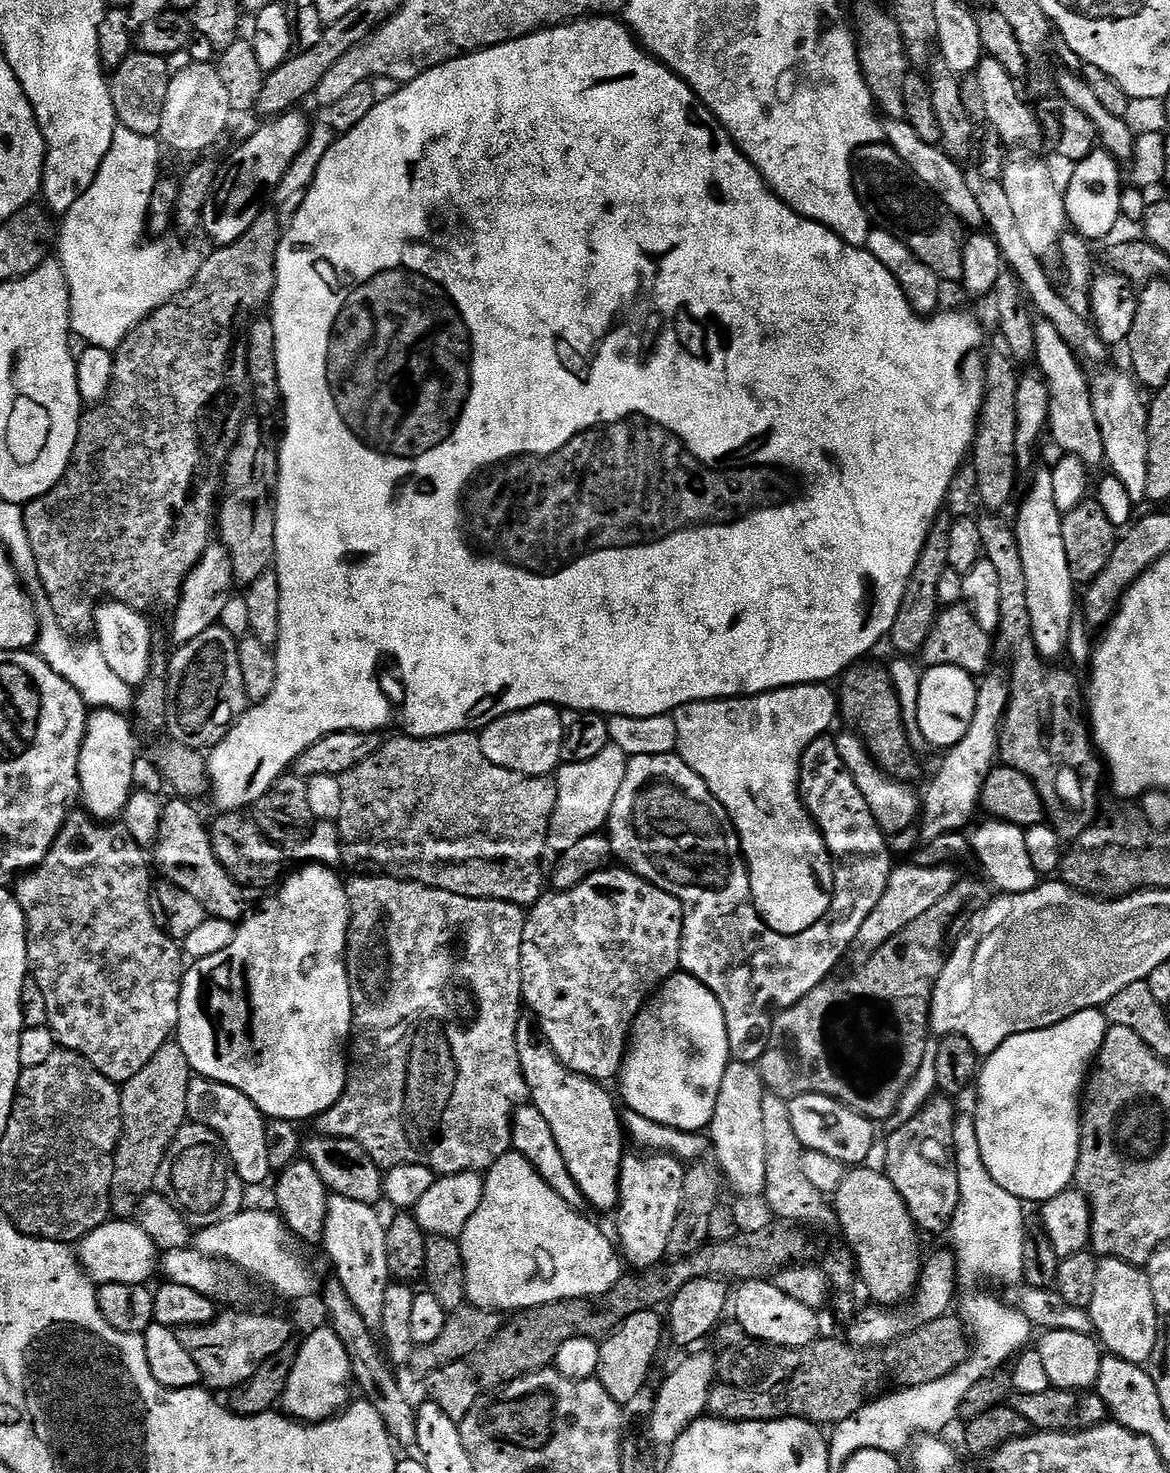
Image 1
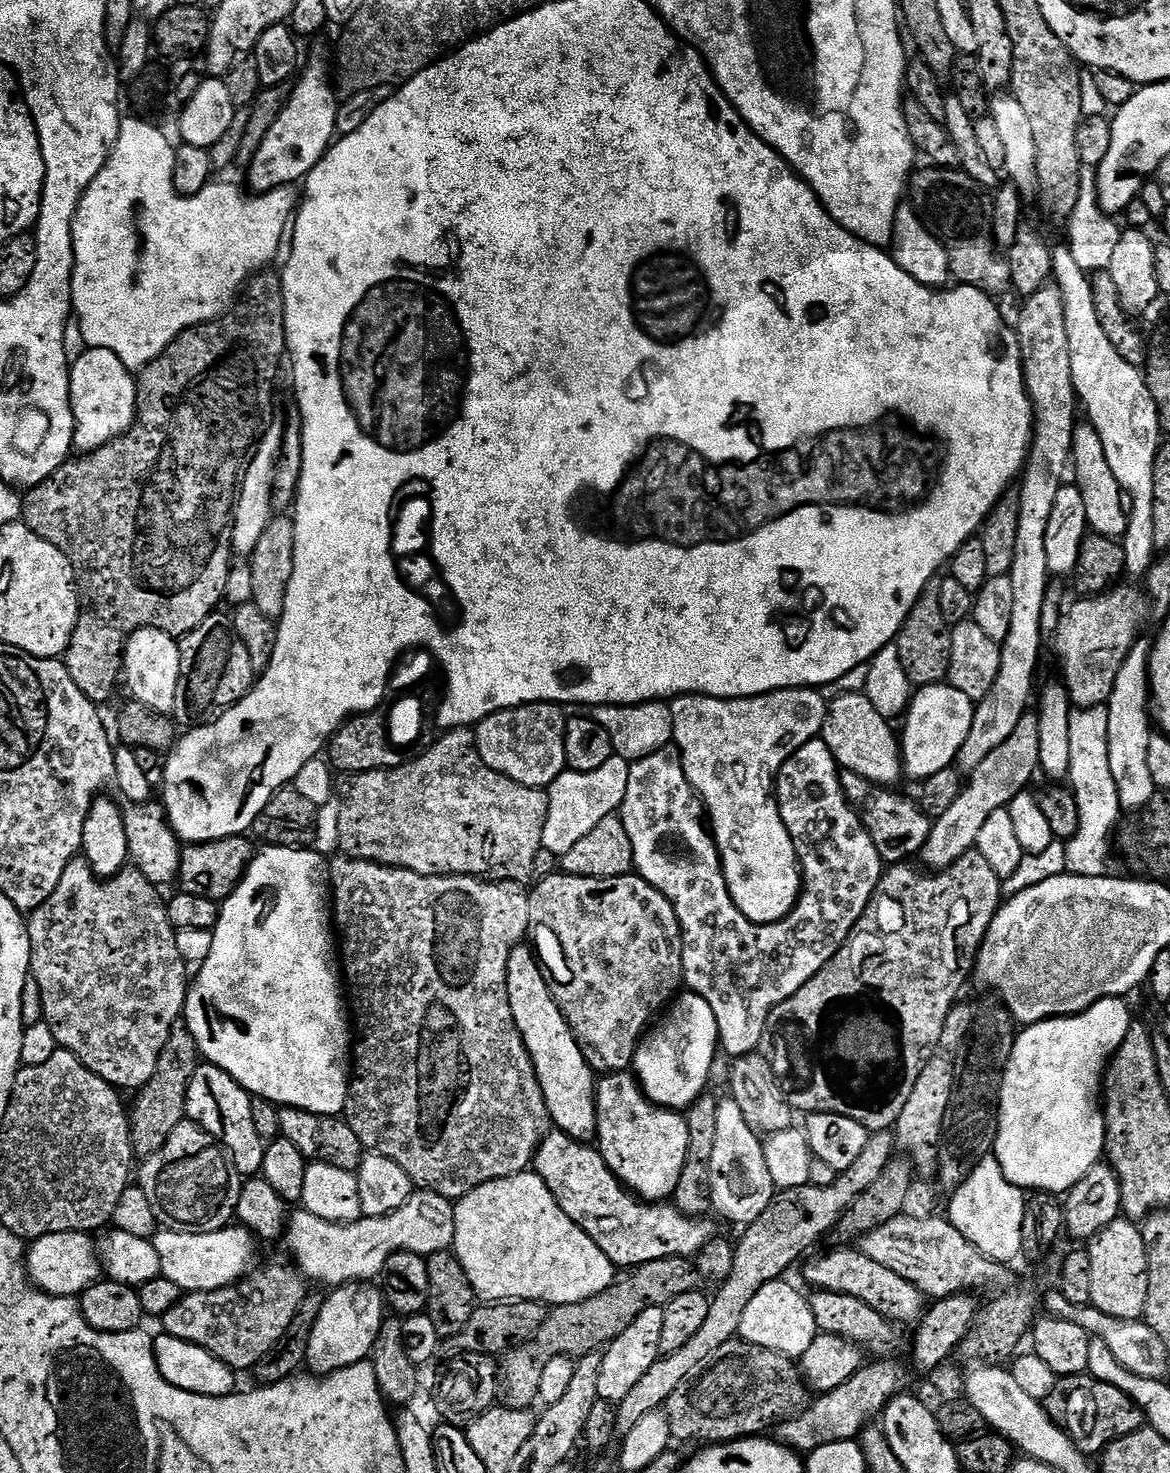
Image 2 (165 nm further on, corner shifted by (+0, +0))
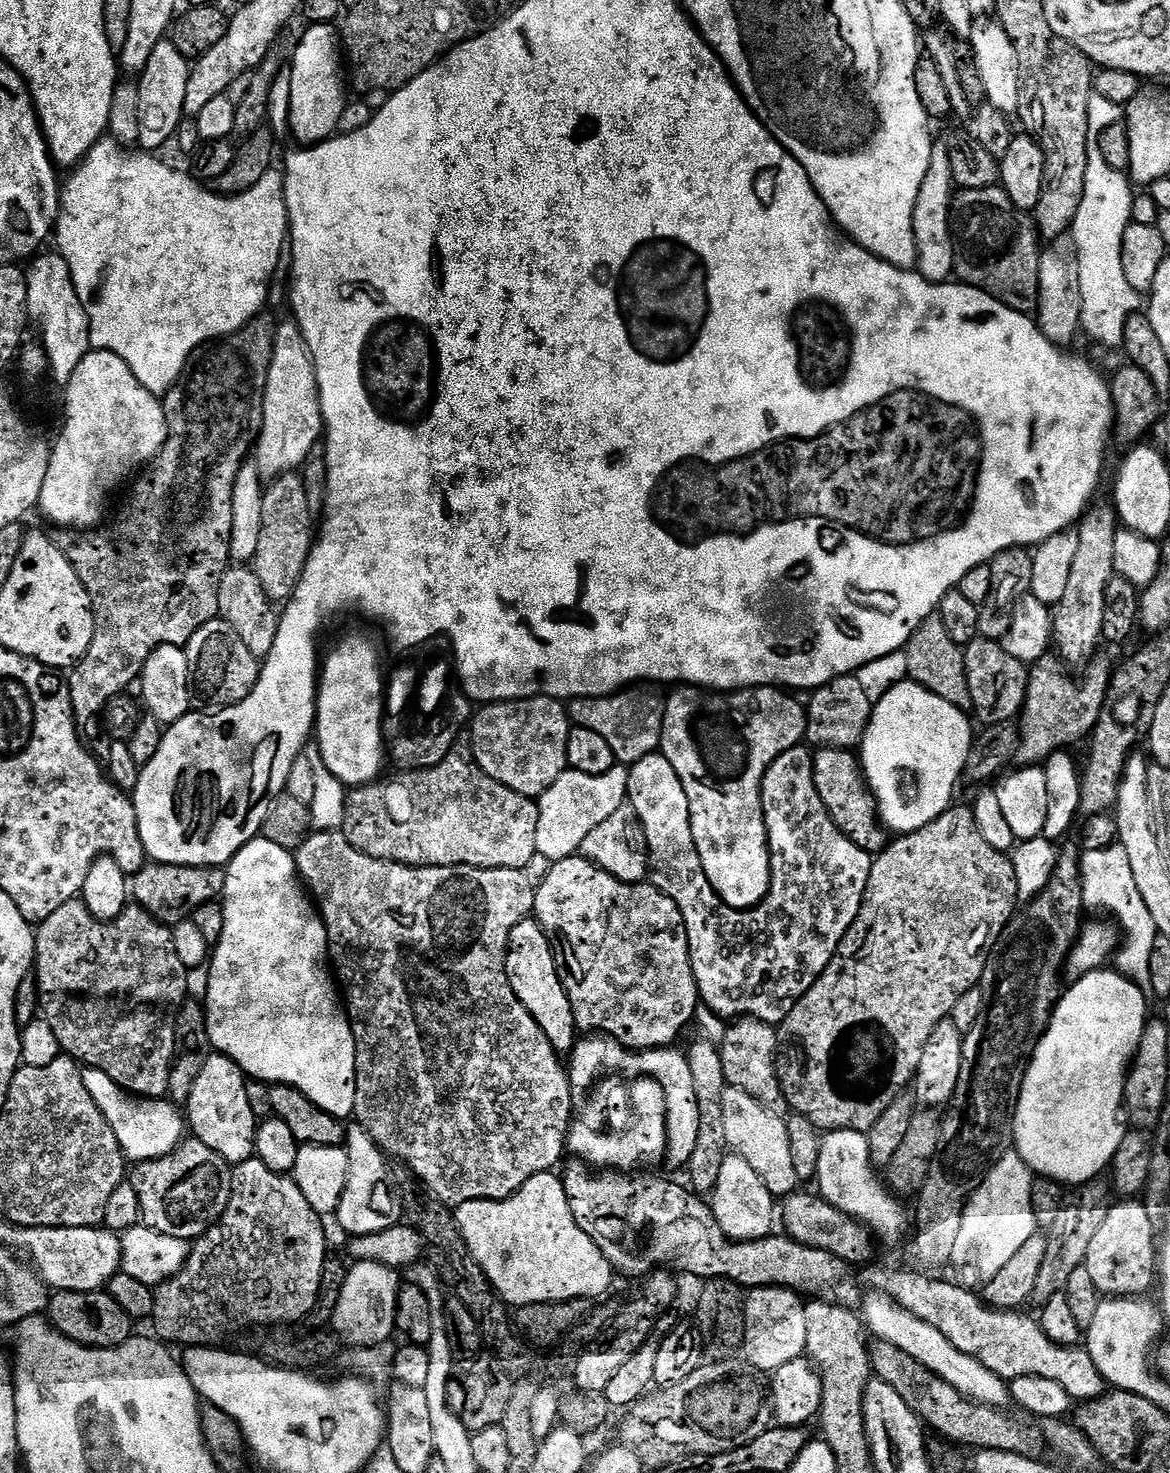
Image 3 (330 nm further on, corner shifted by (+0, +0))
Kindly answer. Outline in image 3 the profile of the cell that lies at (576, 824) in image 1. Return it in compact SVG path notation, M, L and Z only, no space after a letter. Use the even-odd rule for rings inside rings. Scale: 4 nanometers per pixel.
M617 766L606 770L606 774L582 774L565 770L550 786L550 790L538 797L538 838L536 850L553 862L565 860L567 856L575 856L580 851L586 834L594 830L618 806L628 799L628 768Z

